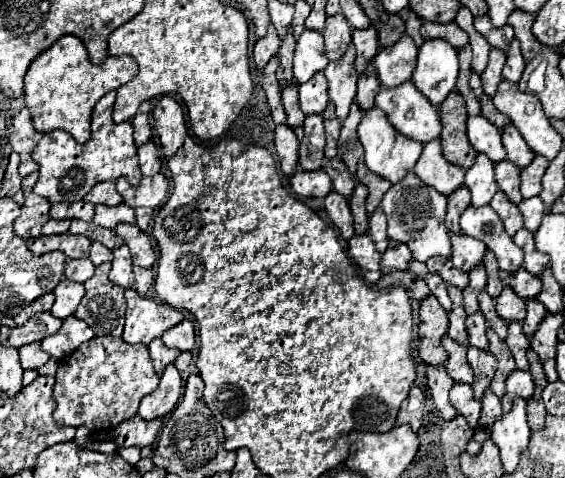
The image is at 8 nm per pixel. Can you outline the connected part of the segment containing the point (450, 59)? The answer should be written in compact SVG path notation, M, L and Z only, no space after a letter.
M429 39L419 47L413 83L437 107L455 91L457 51L445 39Z

